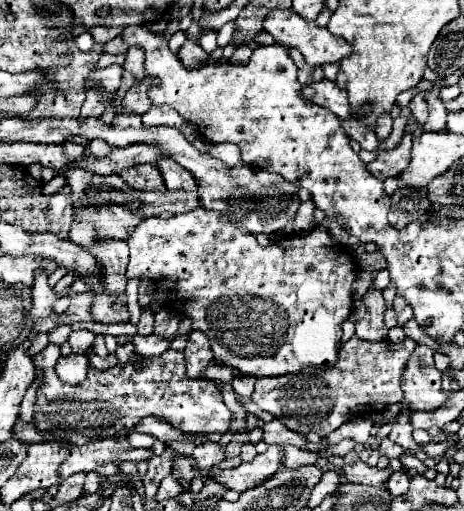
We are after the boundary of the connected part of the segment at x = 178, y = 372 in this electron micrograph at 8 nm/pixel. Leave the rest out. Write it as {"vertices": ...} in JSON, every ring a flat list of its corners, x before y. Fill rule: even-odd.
{"vertices":[[47,345,41,353,35,355,37,369,41,367,45,371,45,377,37,389,37,403,35,403,35,415,33,421,39,425,39,429,55,429,59,437,67,437,67,441,75,445,85,445,91,441,101,441,107,437,113,437,119,429,125,429,129,425,139,423,147,415,159,415,177,429,185,433,227,433,233,421,233,413,227,409,227,405,221,401,219,391,211,391,211,381,189,381,183,377,185,373,185,361,181,351,165,351,157,357,139,357,143,361,141,369,133,369,133,361,139,355,133,355,131,361,125,367,111,367,105,371,99,371,95,367,89,369,87,381,83,385,67,385,55,377,55,361,59,359,59,347]]}

